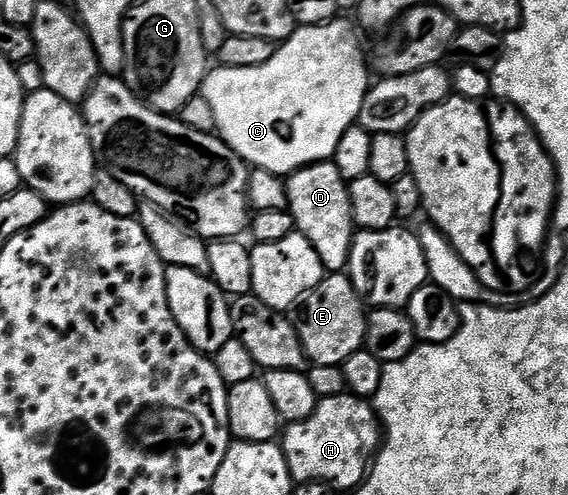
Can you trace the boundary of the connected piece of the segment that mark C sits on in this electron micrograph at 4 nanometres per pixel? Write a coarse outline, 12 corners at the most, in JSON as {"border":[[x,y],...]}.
{"border":[[295,27],[200,95],[247,165],[329,161],[372,87],[359,29]]}

